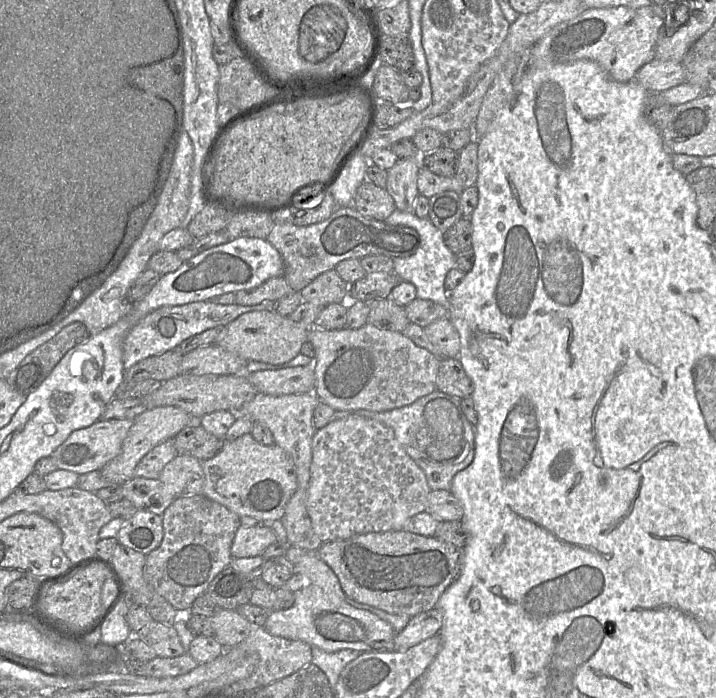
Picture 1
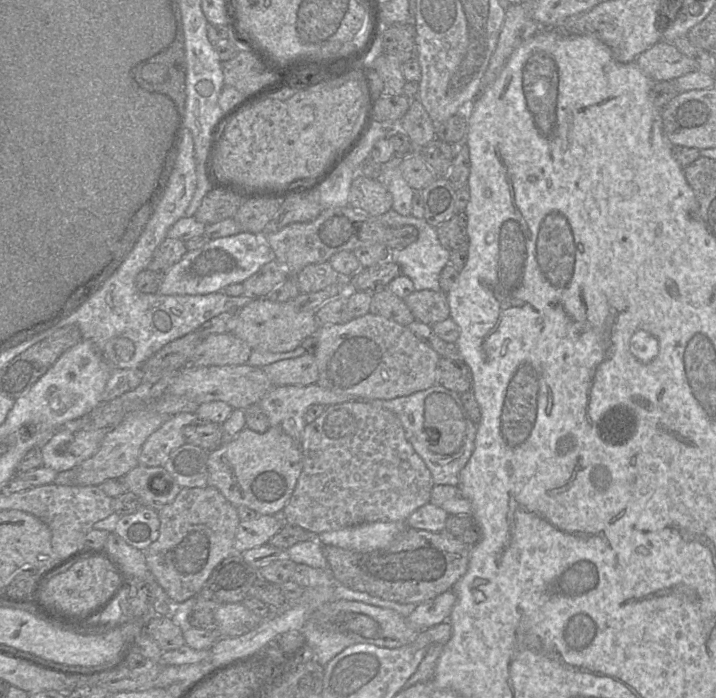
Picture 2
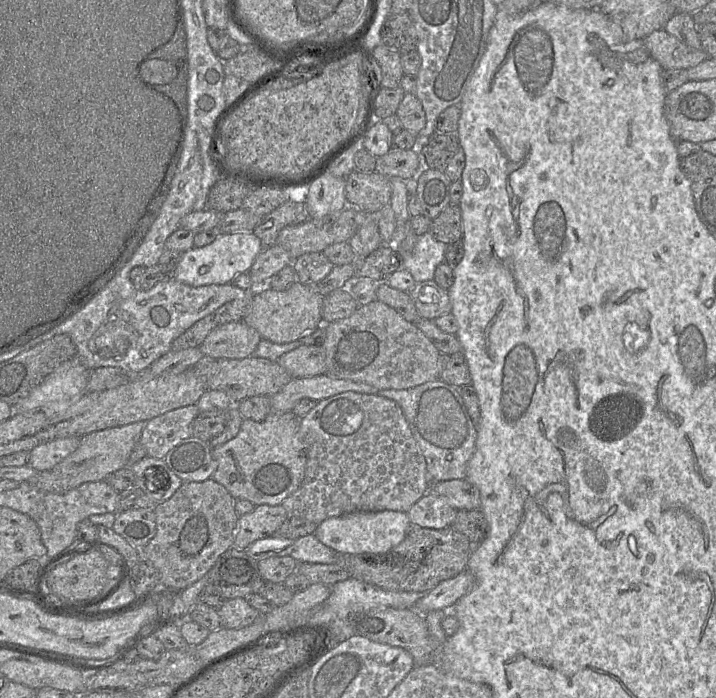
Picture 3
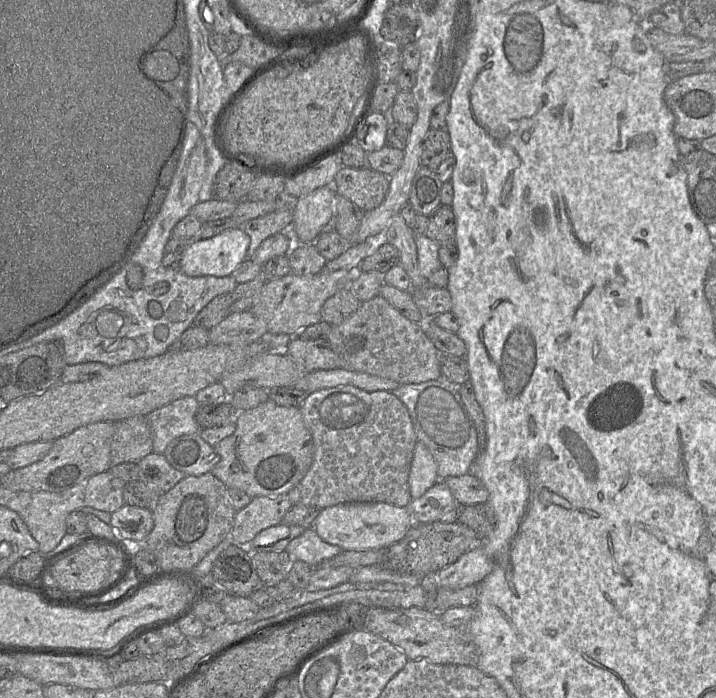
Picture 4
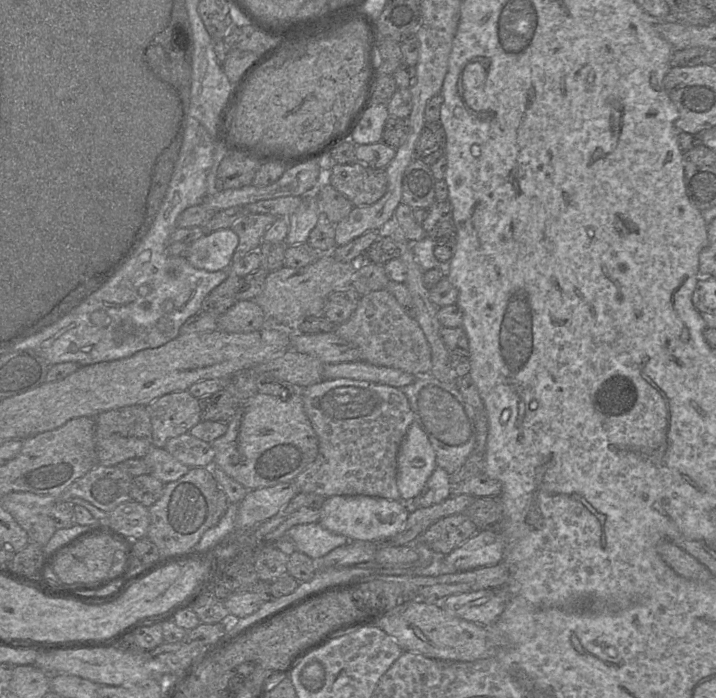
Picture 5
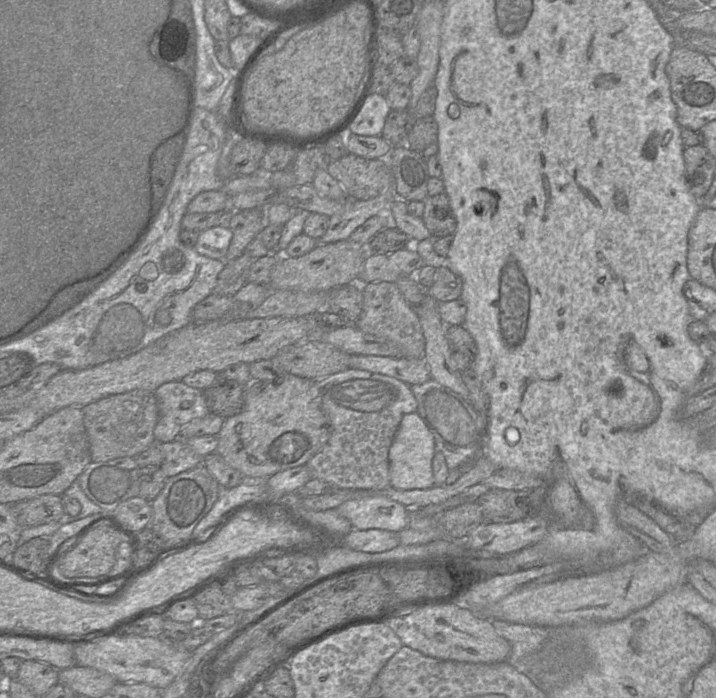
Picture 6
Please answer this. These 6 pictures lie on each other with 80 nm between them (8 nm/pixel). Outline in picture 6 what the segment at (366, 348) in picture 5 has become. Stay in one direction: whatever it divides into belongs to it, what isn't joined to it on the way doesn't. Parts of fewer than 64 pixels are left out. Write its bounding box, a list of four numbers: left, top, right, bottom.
[355,282,425,359]

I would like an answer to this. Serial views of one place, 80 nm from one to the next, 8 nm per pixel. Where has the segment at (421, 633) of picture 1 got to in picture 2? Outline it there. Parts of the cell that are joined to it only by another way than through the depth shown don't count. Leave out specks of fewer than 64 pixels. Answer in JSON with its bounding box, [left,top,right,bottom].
[406,589,456,630]

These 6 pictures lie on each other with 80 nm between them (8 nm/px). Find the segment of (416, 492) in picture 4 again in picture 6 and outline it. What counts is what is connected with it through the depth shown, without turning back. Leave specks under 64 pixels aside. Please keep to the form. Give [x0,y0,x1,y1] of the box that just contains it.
[389,413,436,490]

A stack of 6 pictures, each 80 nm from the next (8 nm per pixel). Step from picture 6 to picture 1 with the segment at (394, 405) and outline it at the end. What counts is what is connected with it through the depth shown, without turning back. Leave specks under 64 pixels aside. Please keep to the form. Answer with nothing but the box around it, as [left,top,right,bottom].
[307,413,431,543]

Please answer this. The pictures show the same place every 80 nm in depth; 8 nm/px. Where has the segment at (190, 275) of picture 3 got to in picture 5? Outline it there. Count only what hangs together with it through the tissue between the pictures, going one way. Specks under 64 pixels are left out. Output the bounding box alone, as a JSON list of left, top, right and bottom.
[187,228,238,271]

